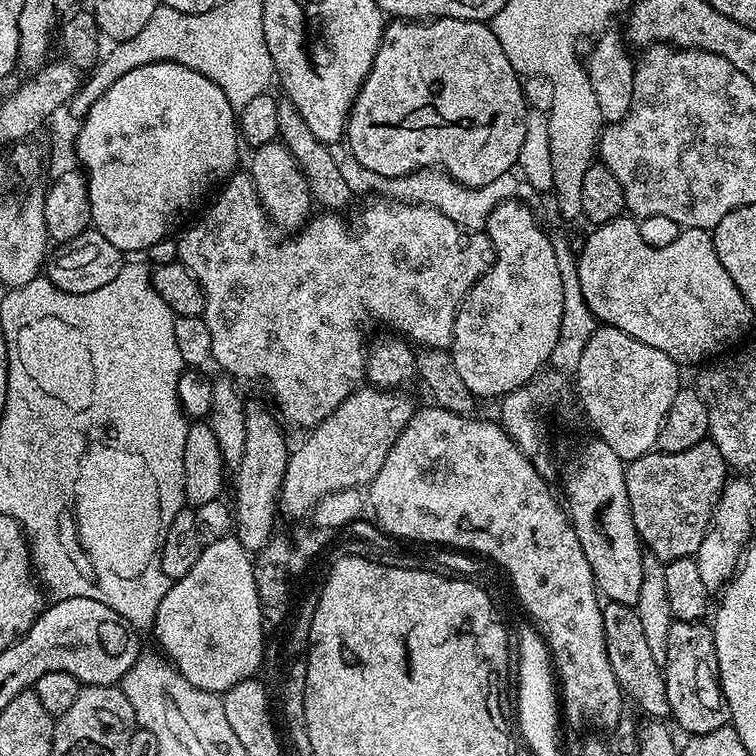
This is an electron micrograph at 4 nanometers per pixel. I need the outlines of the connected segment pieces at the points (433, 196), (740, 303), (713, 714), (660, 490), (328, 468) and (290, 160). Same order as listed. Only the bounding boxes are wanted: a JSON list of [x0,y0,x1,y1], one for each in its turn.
[[340,158,538,232],[576,223,754,366],[662,620,730,736],[624,438,730,562],[278,386,414,517],[246,142,314,233]]

